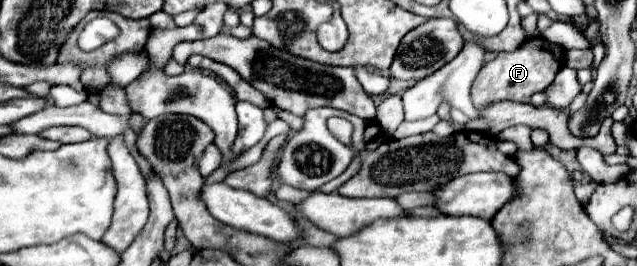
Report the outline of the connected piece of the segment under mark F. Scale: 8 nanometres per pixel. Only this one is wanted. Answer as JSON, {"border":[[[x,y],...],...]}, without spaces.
{"border":[[[541,36],[525,40],[513,52],[497,52],[493,60],[485,62],[485,66],[479,70],[471,86],[473,104],[481,110],[485,104],[491,104],[493,100],[529,102],[531,94],[545,90],[553,82],[555,74],[563,66],[563,58],[565,58],[565,50],[559,44],[551,44]]]}

